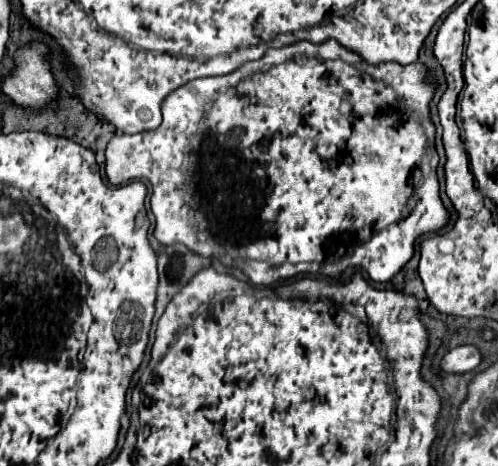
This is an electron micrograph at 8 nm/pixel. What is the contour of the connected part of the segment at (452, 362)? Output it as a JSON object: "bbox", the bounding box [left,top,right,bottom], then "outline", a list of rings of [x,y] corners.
{"bbox":[440,345,480,373],"outline":[[[462,345],[462,347],[450,349],[444,355],[440,369],[444,373],[466,373],[478,367],[478,363],[480,363],[480,351],[474,345]]]}

